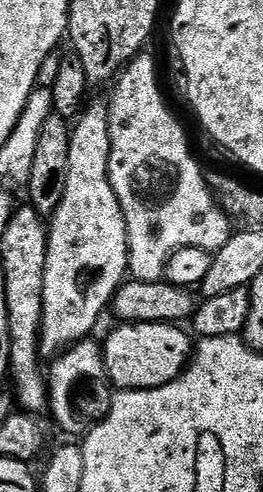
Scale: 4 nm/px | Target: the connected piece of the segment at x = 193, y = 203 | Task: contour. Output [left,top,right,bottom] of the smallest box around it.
[107,53,233,282]

